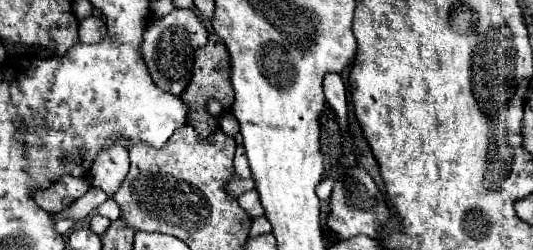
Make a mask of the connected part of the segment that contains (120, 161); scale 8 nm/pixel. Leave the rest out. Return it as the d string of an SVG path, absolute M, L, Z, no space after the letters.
M121 144L109 146L109 150L101 150L99 158L95 158L89 170L89 182L93 186L103 188L109 196L119 188L123 178L129 172L129 154Z

